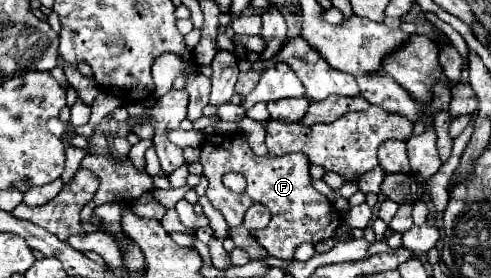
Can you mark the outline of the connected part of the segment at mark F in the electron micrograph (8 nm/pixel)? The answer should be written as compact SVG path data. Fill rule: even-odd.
M242 133L234 135L208 135L204 143L200 145L200 163L204 167L204 175L208 177L208 199L214 209L218 209L226 223L230 227L242 225L244 213L248 211L250 205L262 203L268 207L272 213L270 223L264 229L252 229L252 237L268 251L268 255L290 261L294 255L294 249L300 243L318 243L328 237L334 237L336 229L342 225L340 221L340 211L312 187L312 177L310 177L310 161L304 157L304 153L290 153L284 157L272 157L272 155L256 155L248 139ZM224 171L238 171L246 177L248 187L246 193L236 195L228 191L222 185L222 175Z

